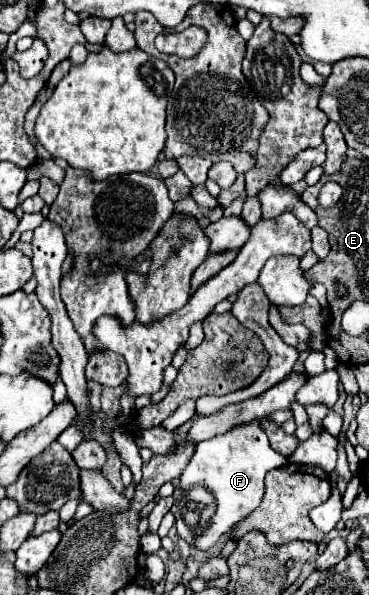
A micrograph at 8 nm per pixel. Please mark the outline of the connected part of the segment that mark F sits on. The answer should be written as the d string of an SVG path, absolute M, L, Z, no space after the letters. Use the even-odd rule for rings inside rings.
M260 421L232 427L228 433L222 433L222 435L216 435L208 441L198 443L190 463L186 465L186 469L180 475L178 489L184 491L194 485L208 487L216 497L216 513L212 515L210 525L200 535L192 535L190 527L182 519L180 507L174 503L172 513L176 515L178 535L184 539L190 535L188 543L192 543L198 549L210 549L212 545L216 545L216 541L224 533L228 533L238 521L242 521L246 515L250 515L260 505L260 501L264 497L264 475L272 469L286 465L286 463L288 463L288 459L270 447L268 437L260 427Z

